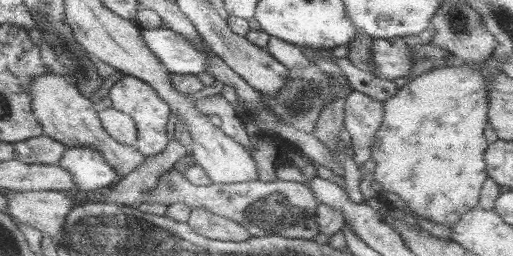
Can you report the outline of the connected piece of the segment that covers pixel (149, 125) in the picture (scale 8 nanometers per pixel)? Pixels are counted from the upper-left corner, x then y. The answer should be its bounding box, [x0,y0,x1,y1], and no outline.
[109,76,171,158]

